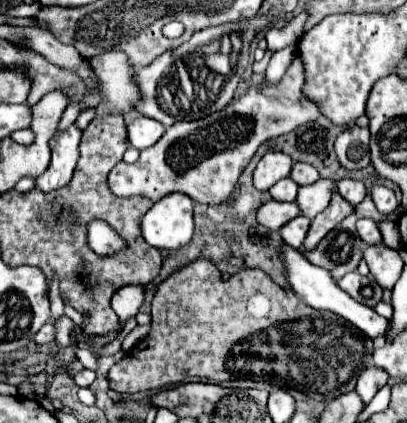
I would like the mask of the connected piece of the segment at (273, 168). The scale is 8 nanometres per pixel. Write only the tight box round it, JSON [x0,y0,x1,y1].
[253,152,293,190]

